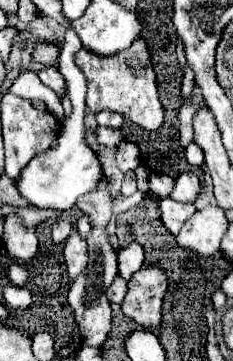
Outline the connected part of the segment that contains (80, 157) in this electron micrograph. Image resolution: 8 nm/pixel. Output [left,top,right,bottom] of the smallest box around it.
[18,30,106,210]

